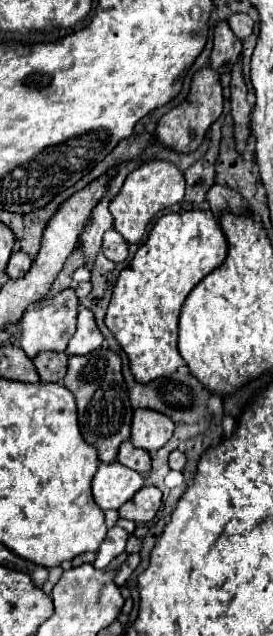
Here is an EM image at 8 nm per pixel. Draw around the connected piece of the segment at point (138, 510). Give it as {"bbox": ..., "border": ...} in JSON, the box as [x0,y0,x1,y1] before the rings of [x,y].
{"bbox":[118,486,162,524],"border":[[[144,486],[142,490],[138,490],[138,494],[134,494],[134,498],[130,498],[130,502],[126,502],[126,506],[122,506],[122,510],[118,510],[118,514],[120,518],[132,520],[136,524],[146,524],[154,520],[160,502],[162,492],[154,486]]]}

